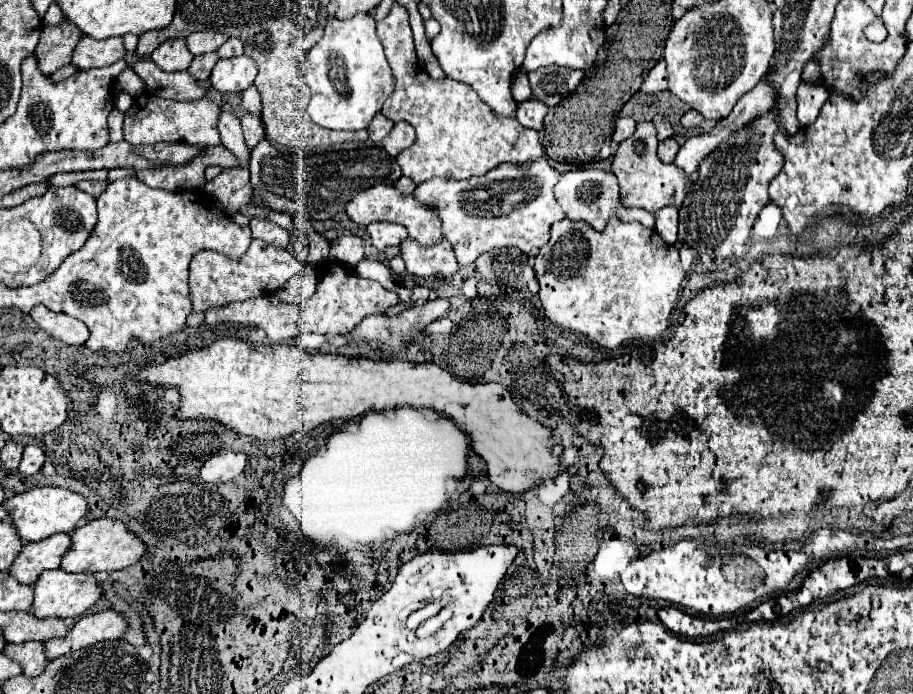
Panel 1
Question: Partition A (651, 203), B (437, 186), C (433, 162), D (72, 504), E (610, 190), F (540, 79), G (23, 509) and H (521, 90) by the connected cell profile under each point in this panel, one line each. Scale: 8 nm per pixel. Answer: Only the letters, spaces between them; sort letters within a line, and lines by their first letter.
A
B
C
D G
E
F
H

